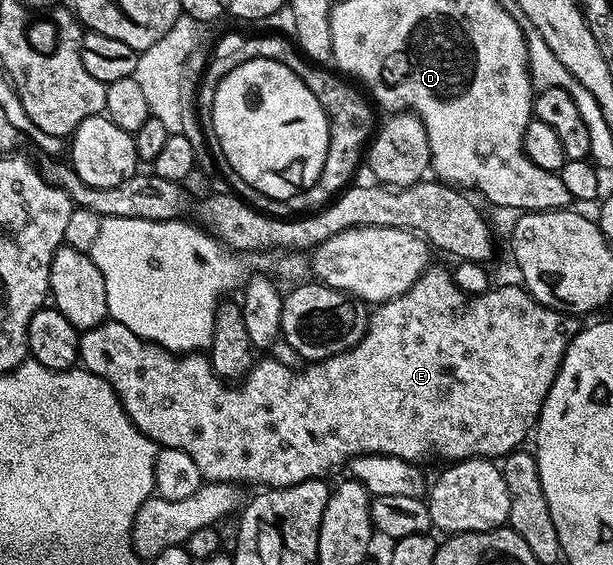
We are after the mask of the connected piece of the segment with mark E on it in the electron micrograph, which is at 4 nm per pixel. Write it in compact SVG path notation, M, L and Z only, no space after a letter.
M430 267L421 274L416 283L403 295L390 301L380 302L377 309L368 314L369 325L365 334L355 348L329 357L325 361L315 361L306 364L305 370L292 369L281 361L258 360L252 366L240 383L226 383L213 370L208 356L194 351L184 355L169 352L162 345L154 345L152 341L145 341L135 331L123 327L123 323L106 319L100 325L84 330L77 339L77 356L80 364L96 377L102 377L112 389L117 392L117 398L125 408L135 428L147 435L158 446L166 449L182 449L195 459L195 467L199 467L202 478L206 482L227 481L242 483L250 481L257 487L270 489L286 489L304 481L316 481L328 478L332 469L346 464L349 458L357 457L360 453L386 453L412 463L420 462L420 457L451 457L449 459L488 458L501 459L506 453L514 452L517 445L525 436L530 436L531 430L537 424L542 403L553 386L558 371L561 369L562 359L569 348L569 342L578 332L579 324L567 317L564 312L550 309L534 300L524 286L514 285L494 286L479 296L471 297L462 293L459 286L453 281L452 272L448 268L436 269Z

